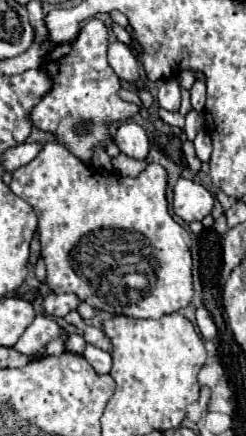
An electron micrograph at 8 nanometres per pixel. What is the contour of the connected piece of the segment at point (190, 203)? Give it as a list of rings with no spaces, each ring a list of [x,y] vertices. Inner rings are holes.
[[[180,179],[174,187],[174,213],[186,223],[202,221],[214,209],[214,197],[200,183]]]

